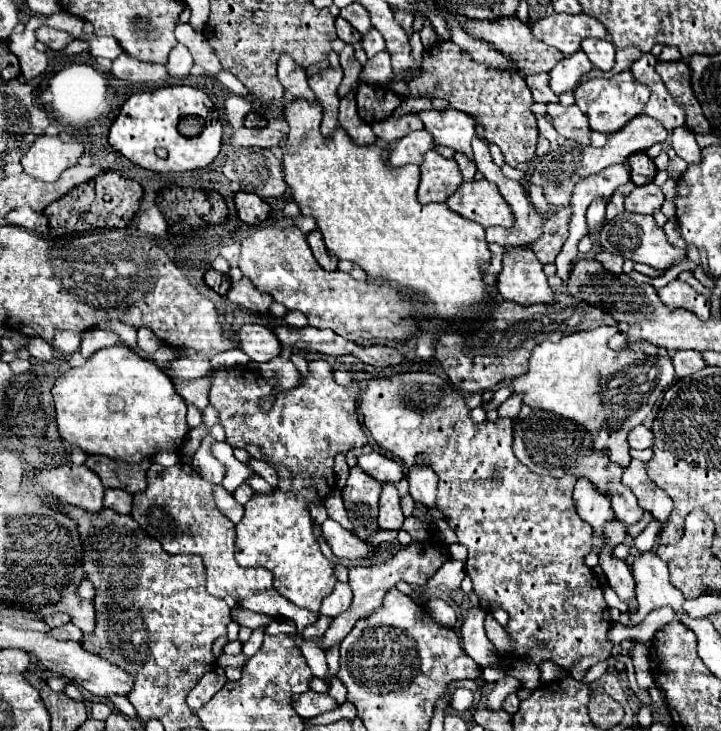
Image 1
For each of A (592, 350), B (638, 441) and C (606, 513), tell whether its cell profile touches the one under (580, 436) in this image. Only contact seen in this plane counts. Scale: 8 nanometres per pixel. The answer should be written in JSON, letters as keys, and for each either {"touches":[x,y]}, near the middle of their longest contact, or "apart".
{"A":{"touches":[582,426]},"B":"apart","C":{"touches":[590,480]}}

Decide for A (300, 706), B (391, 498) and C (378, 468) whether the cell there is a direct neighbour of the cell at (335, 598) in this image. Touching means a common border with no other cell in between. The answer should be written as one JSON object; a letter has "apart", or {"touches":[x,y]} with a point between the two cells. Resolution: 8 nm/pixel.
{"A":"apart","B":"apart","C":"apart"}

